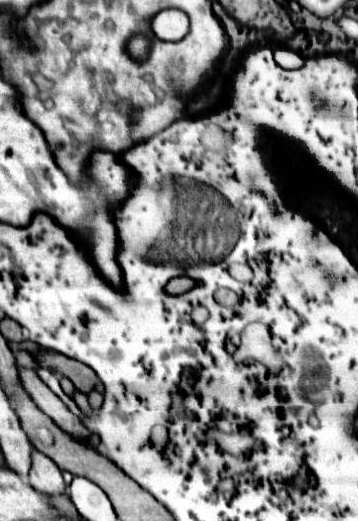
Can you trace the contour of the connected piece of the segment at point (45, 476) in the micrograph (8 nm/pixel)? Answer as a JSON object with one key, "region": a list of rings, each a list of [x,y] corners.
{"region":[[[40,451],[32,453],[32,469],[30,469],[28,481],[36,491],[46,493],[50,497],[68,493],[68,487],[62,479],[62,471],[56,467],[56,463],[52,459],[48,459]]]}

